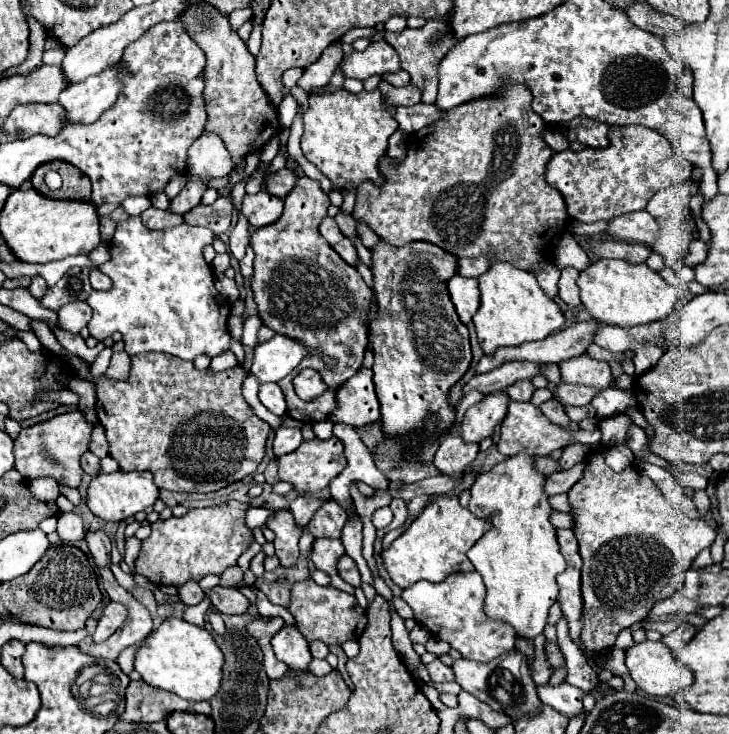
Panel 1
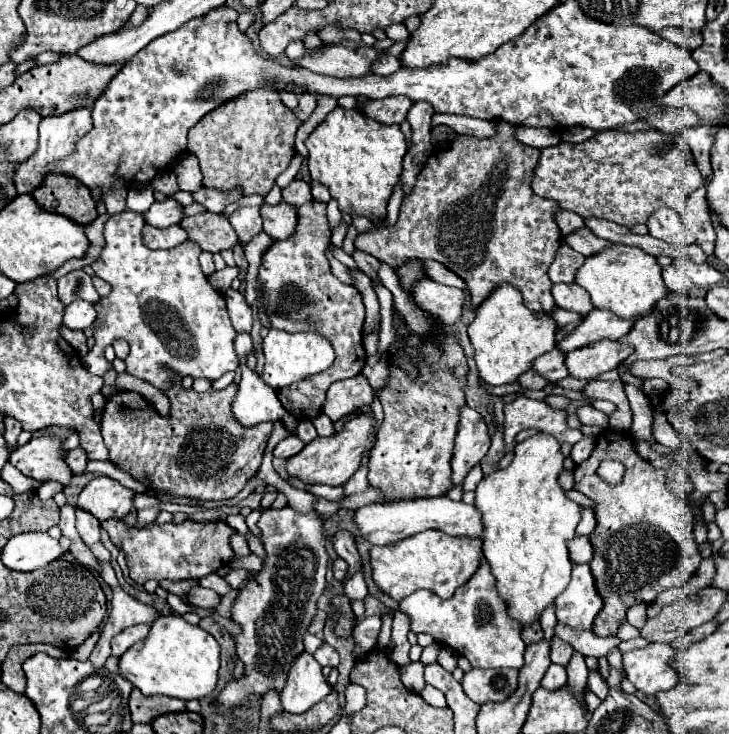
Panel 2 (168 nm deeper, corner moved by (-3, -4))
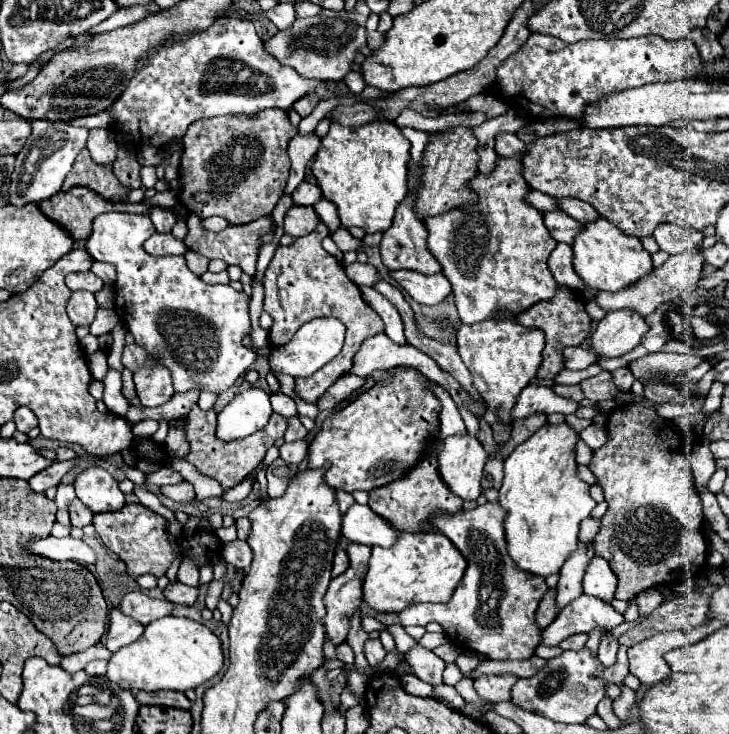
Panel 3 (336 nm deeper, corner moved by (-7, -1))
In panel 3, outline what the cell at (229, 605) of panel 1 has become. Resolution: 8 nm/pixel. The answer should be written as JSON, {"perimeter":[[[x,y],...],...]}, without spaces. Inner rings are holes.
{"perimeter":[[[170,583],[164,589],[164,595],[172,603],[196,605],[196,601],[198,601],[198,587],[190,587],[190,585],[184,585],[184,583]]]}

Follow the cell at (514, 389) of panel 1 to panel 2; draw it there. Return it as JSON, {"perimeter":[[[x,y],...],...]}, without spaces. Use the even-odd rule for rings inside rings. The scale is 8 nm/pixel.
{"perimeter":[[[528,370],[518,378],[518,384],[522,384],[526,390],[542,390],[548,384],[548,380],[544,376],[536,374],[534,370]]]}

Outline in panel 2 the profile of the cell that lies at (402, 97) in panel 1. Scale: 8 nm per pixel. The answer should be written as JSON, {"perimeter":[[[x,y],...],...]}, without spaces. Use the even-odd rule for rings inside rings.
{"perimeter":[[[390,96],[390,98],[382,98],[382,100],[358,102],[356,108],[364,116],[374,118],[376,122],[382,122],[382,124],[400,124],[400,122],[404,122],[410,106],[412,106],[410,98]]]}

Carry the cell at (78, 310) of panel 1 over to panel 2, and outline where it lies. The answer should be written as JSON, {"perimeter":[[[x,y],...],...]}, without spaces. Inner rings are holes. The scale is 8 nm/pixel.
{"perimeter":[[[76,300],[76,302],[72,302],[72,304],[66,306],[64,326],[72,328],[72,330],[84,330],[84,328],[88,328],[94,320],[96,320],[94,304],[90,304],[90,302],[86,302],[86,300]]]}

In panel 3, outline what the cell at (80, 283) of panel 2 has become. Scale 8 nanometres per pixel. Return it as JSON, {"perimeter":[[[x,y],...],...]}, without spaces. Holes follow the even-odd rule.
{"perimeter":[[[92,271],[86,273],[70,273],[66,275],[66,285],[70,291],[90,291],[96,293],[102,289],[102,279],[96,277]]]}

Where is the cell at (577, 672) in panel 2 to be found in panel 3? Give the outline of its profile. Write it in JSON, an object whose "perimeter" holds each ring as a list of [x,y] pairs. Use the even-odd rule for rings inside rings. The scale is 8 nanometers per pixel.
{"perimeter":[[[580,633],[580,635],[572,635],[572,637],[564,639],[560,647],[562,647],[562,649],[574,649],[574,651],[578,649],[578,651],[580,651],[580,647],[584,647],[586,639],[588,639],[588,637],[586,637],[586,635],[582,635],[582,633]]]}

